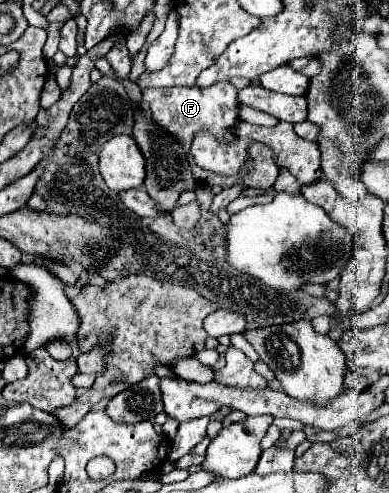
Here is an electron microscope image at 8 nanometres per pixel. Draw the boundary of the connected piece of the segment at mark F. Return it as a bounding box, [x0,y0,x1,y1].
[143,82,239,152]

